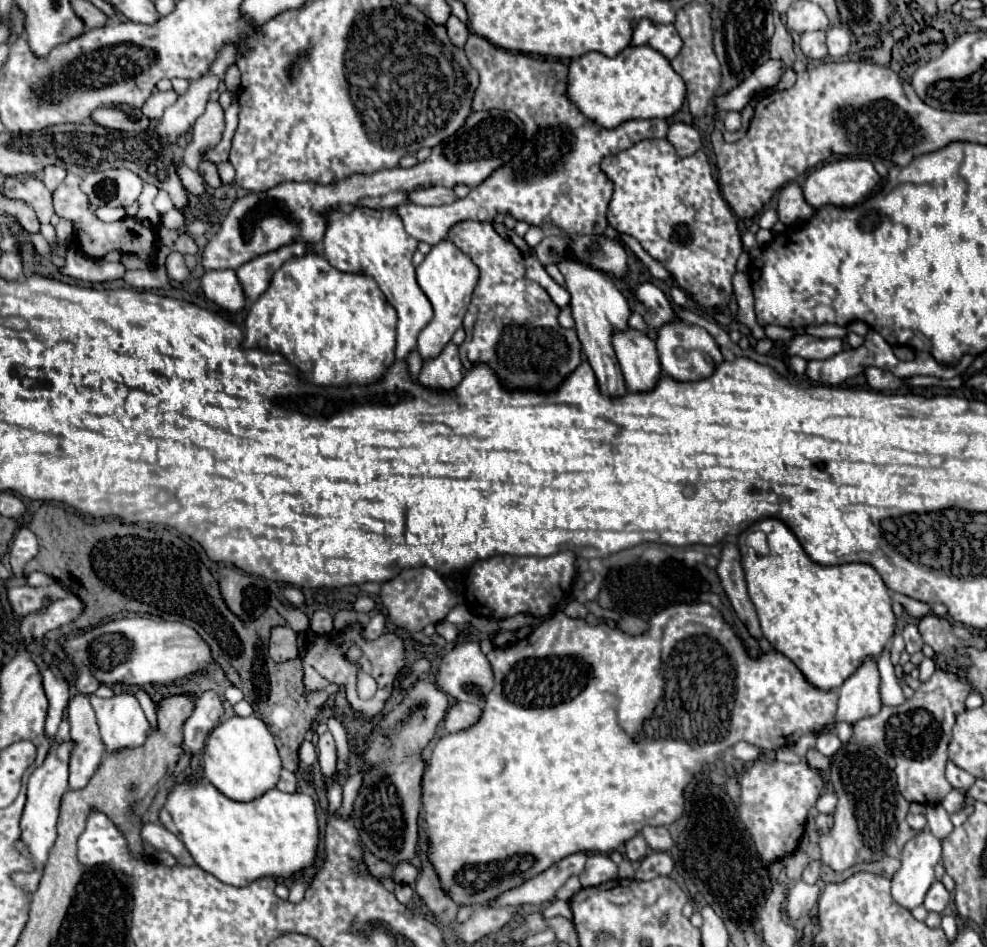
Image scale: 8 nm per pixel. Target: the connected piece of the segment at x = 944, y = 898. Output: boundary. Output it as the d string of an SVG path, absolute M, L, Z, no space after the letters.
M935 881L935 883L931 885L931 889L927 891L927 895L925 895L923 907L925 907L927 911L943 913L945 907L947 907L947 903L949 903L949 899L951 899L951 895L949 895L949 891L943 887L943 883Z

